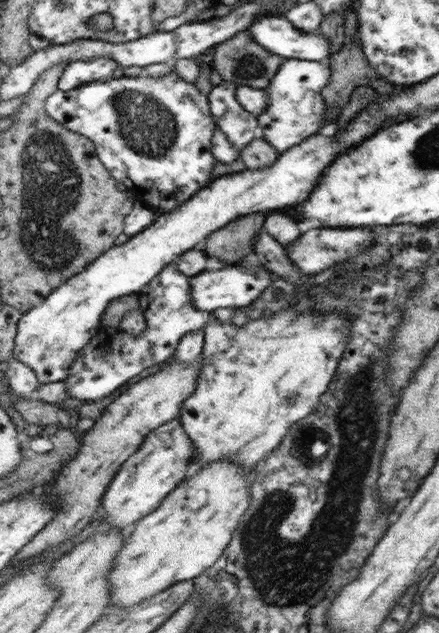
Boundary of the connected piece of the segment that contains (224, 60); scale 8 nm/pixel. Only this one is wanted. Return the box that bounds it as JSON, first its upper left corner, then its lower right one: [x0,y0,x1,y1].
[207,30,281,89]

